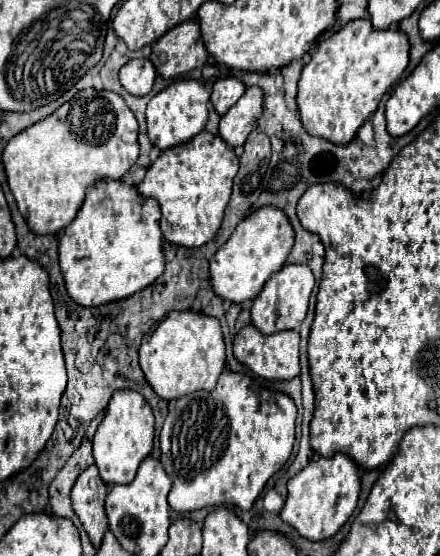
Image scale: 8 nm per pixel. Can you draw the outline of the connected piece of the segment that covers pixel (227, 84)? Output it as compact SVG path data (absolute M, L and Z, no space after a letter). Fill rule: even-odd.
M235 76L219 78L211 90L211 104L215 112L223 116L243 96L243 92L245 92L245 84L239 78Z

